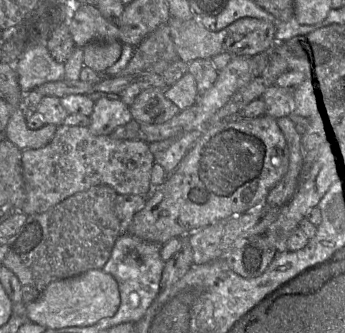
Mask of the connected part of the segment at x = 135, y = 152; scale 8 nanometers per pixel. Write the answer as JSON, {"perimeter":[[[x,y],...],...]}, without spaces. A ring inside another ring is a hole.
{"perimeter":[[[58,126],[56,133],[52,140],[43,148],[36,149],[36,150],[24,150],[21,153],[21,163],[22,163],[22,177],[24,181],[24,187],[26,192],[26,200],[22,206],[21,211],[27,215],[36,215],[42,214],[54,206],[58,205],[59,203],[63,202],[64,200],[72,197],[73,195],[87,191],[92,187],[98,185],[107,185],[112,187],[118,195],[140,195],[147,197],[151,194],[150,192],[150,174],[154,162],[153,153],[150,150],[149,144],[143,141],[128,141],[128,140],[114,140],[111,139],[109,135],[101,135],[97,136],[91,133],[89,127],[76,127],[76,126]]]}

